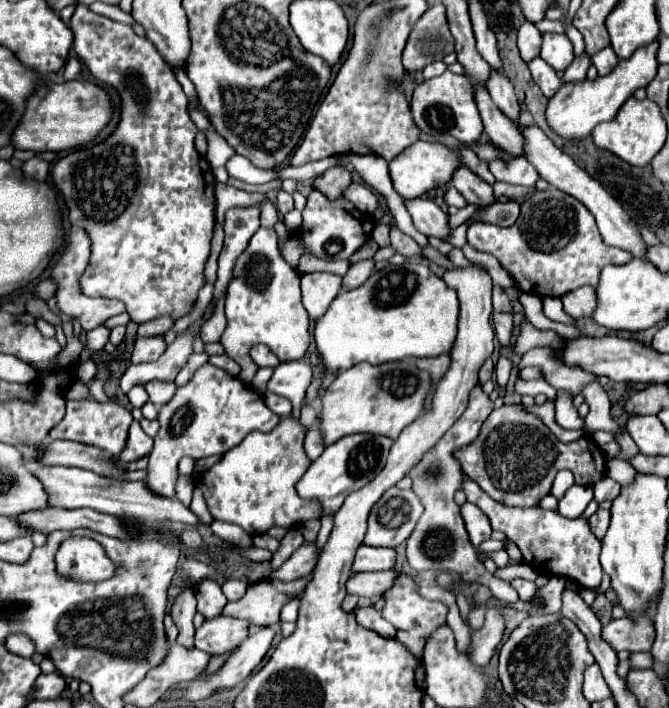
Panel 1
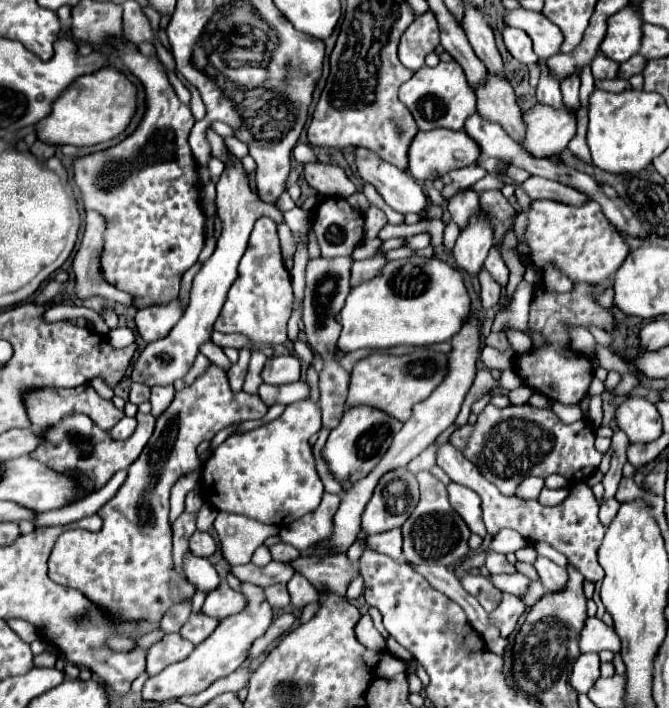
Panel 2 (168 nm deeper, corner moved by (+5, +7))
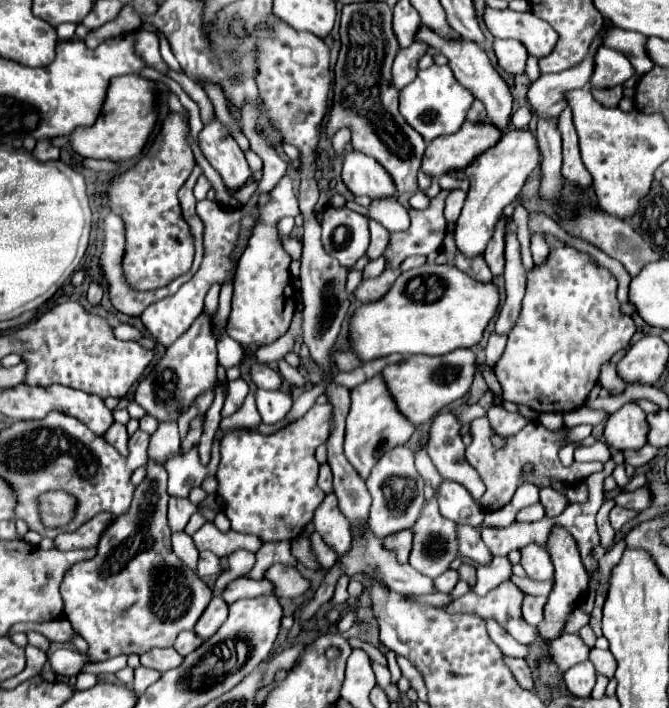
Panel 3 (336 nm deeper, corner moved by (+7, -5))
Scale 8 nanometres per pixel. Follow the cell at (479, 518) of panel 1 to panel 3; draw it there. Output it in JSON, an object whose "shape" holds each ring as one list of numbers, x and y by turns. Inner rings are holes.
{"shape":[[443,480,437,490,437,502,441,516,455,524,469,524,469,526,479,526,485,512,483,508,471,498,471,494,453,480]]}

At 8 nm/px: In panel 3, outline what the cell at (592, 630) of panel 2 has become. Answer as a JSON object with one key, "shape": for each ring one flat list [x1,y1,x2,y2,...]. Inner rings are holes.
{"shape":[[561,634,551,642,549,654,557,664,559,672,567,672,573,664,579,664,581,660,589,658,589,648,577,634,565,634,565,636]]}

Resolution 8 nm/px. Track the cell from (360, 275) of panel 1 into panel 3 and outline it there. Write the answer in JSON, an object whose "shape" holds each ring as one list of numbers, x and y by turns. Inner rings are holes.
{"shape":[[385,270,381,276,377,278,369,278,369,280,363,280,359,284,359,288,355,290,355,296,357,300,361,300,363,304,365,302,375,302,375,300,381,300,381,296,385,296,385,292,389,292,389,288,393,286,393,282,397,280,397,276,401,274,401,270]]}

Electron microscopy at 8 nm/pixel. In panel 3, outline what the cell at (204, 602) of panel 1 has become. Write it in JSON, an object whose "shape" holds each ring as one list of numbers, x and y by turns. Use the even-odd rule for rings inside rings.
{"shape":[[173,532,171,534,171,542,173,542,173,552,191,568,195,570,197,568,197,548,193,544,193,538,185,532]]}

